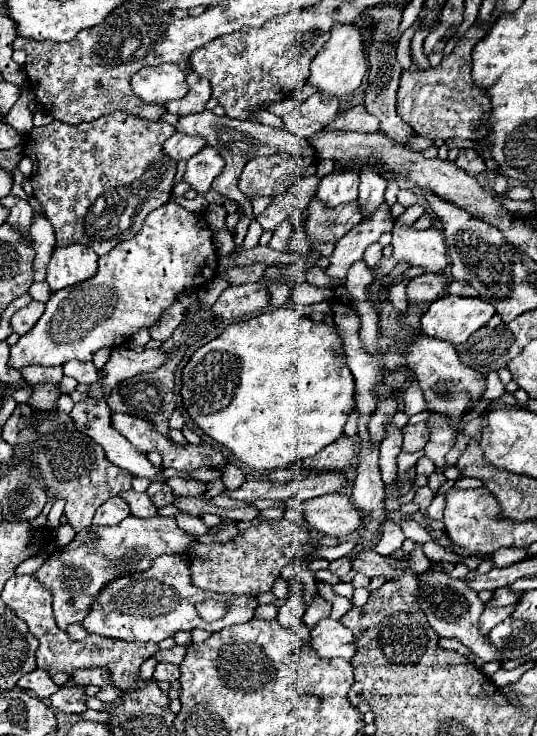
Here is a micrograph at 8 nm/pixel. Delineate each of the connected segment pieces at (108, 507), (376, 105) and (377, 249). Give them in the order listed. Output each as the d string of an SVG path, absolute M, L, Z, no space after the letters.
M112 498L96 510L92 524L96 524L96 526L114 526L114 524L120 524L128 516L130 516L128 504L122 498Z
M378 4L374 8L366 8L362 12L362 18L366 18L366 32L370 36L368 40L368 86L364 90L364 106L366 110L380 120L380 132L384 132L390 140L394 140L400 146L406 146L408 140L414 136L412 128L396 114L396 90L398 80L402 74L402 66L396 60L396 46L400 42L400 20L402 20L402 8L392 4Z
M376 242L372 246L366 248L366 254L364 254L364 262L368 264L368 268L374 268L376 262L382 258L382 246Z

